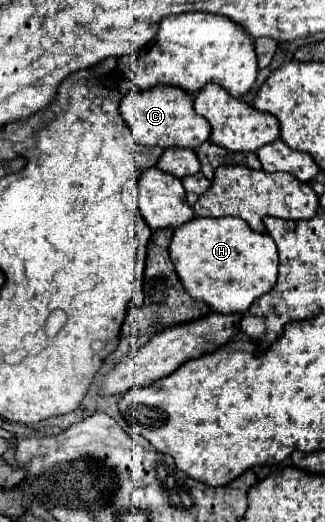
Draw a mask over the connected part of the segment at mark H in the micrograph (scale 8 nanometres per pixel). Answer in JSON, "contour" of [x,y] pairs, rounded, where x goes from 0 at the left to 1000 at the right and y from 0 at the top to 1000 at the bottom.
{"contour":[[[603,416],[591,427],[548,435],[523,466],[523,496],[542,511],[566,557],[603,577],[640,580],[652,596],[671,600],[751,600],[794,569],[806,569],[843,550],[855,527],[855,481],[837,454],[818,446],[775,443],[732,416],[671,416],[671,420]]]}

